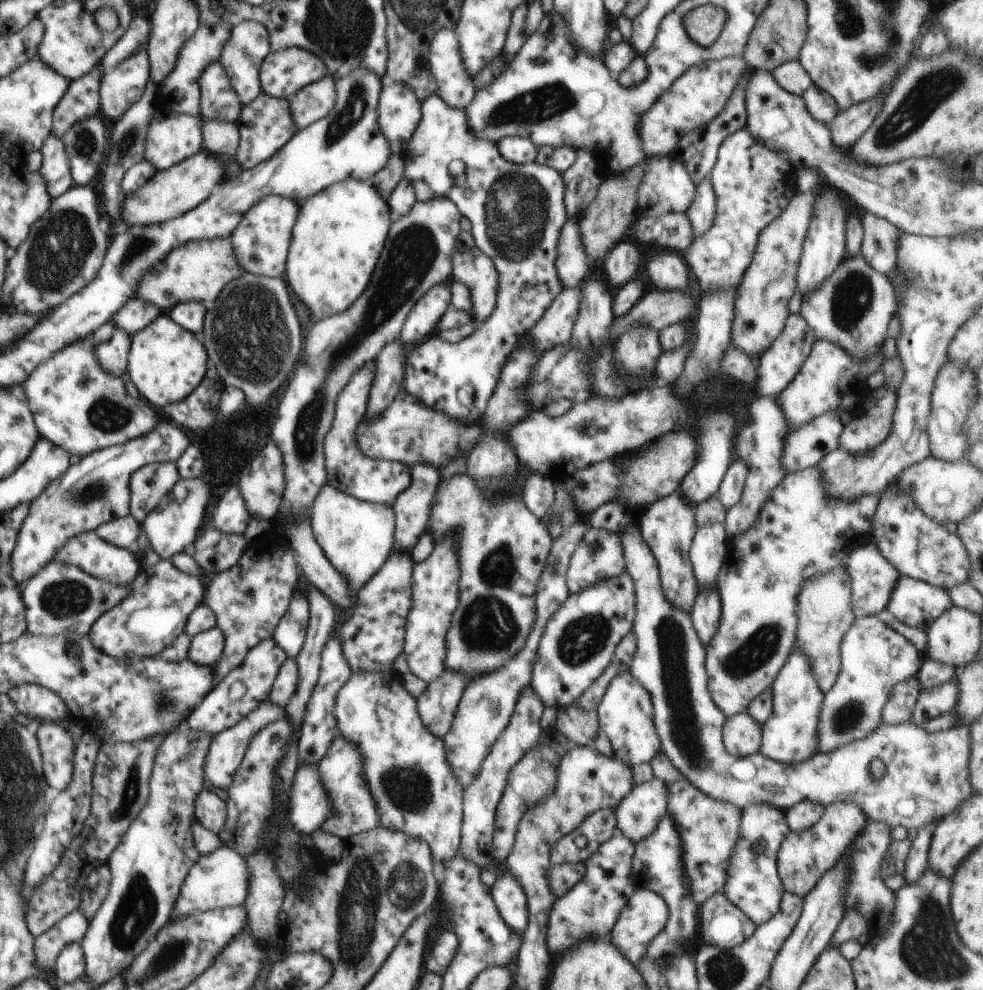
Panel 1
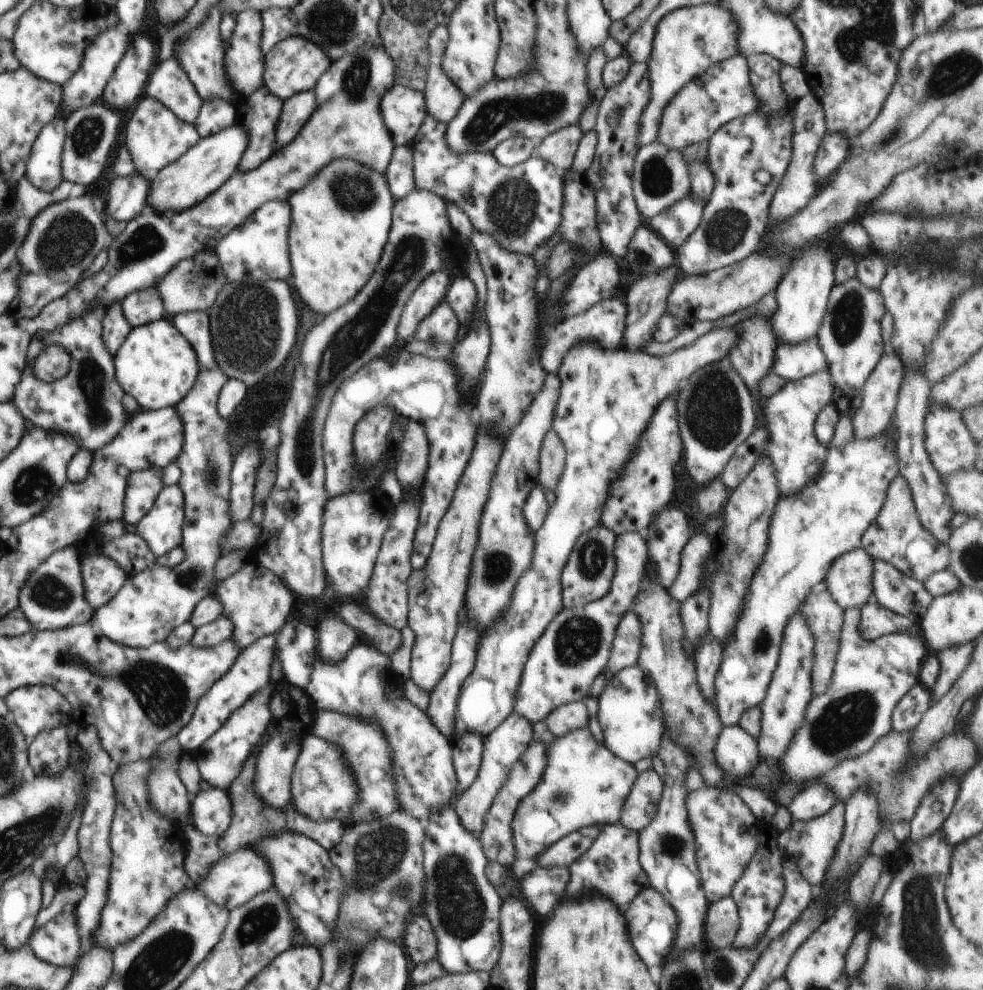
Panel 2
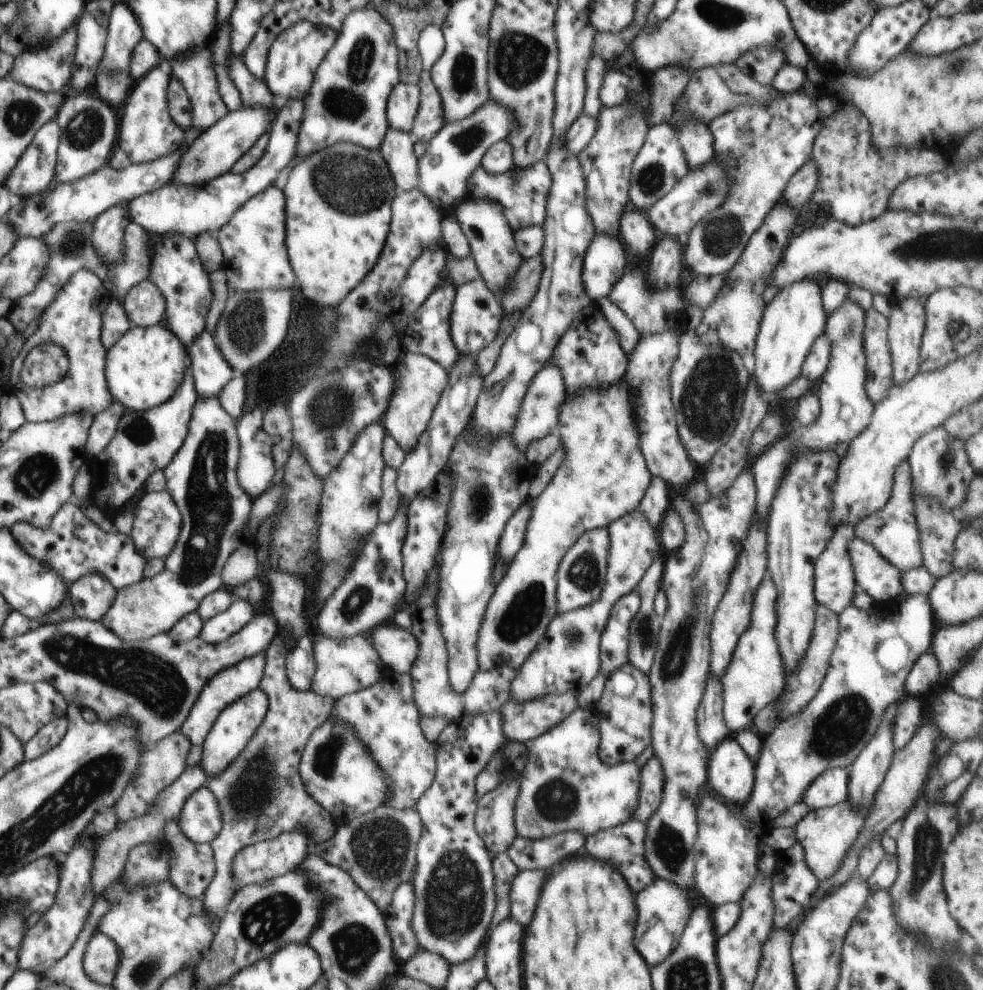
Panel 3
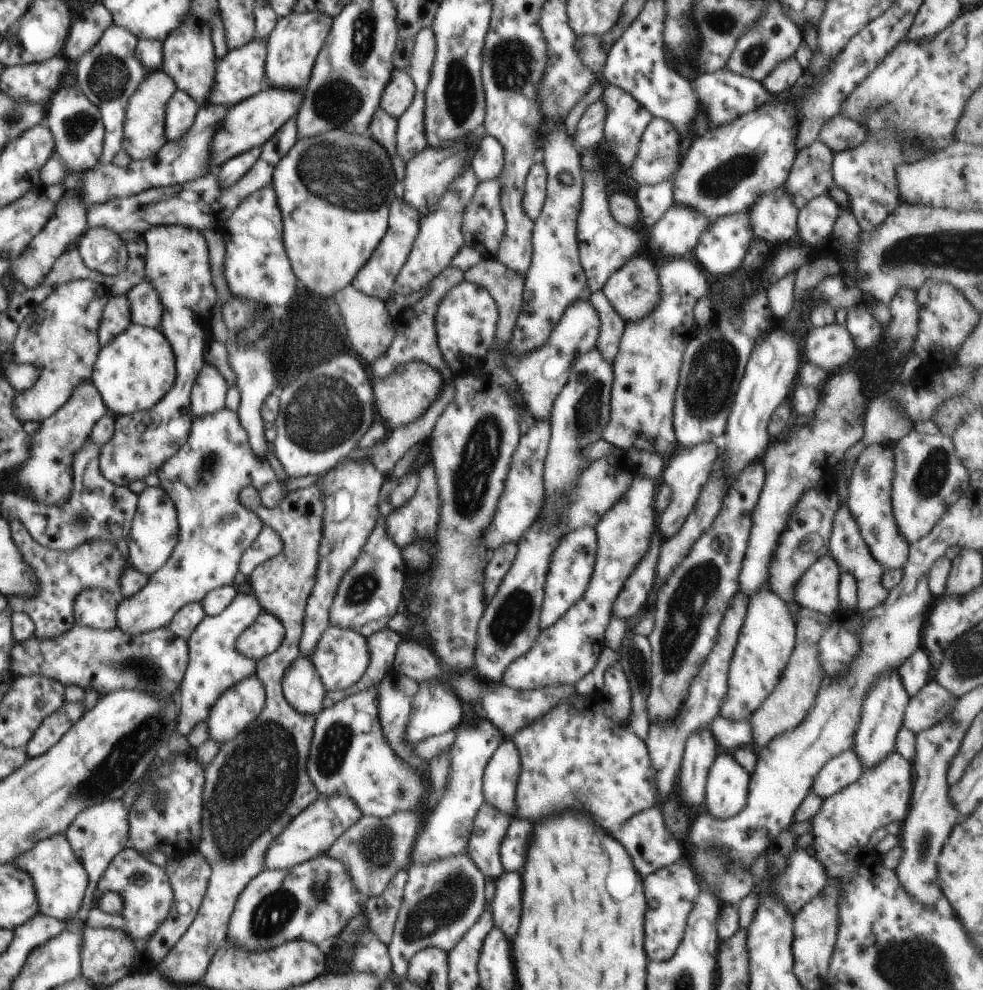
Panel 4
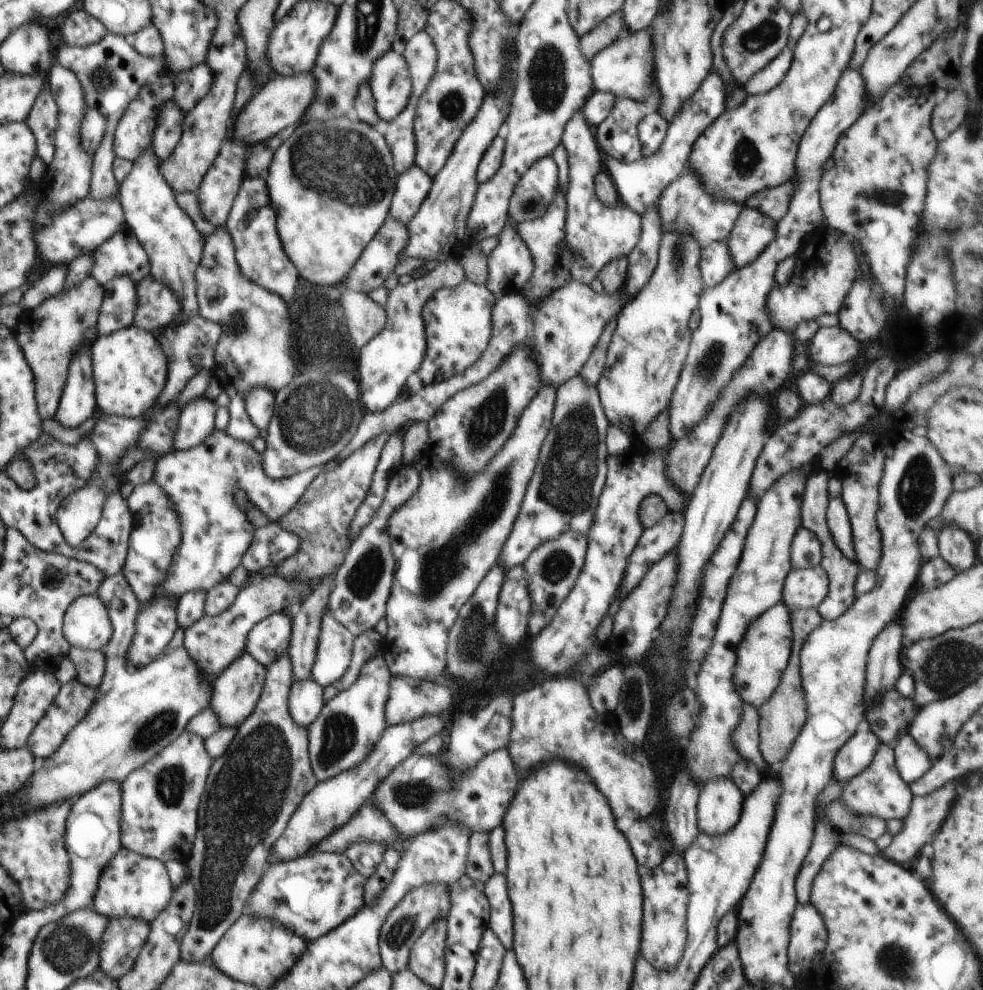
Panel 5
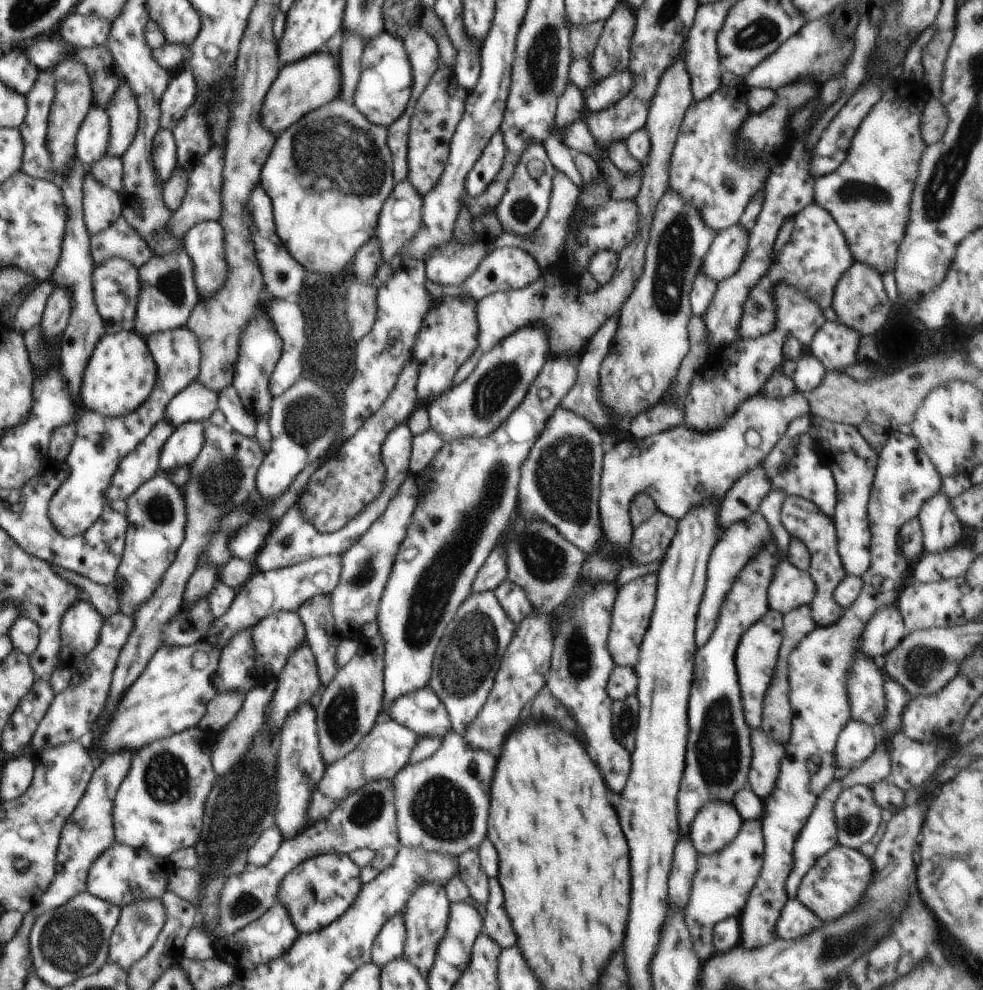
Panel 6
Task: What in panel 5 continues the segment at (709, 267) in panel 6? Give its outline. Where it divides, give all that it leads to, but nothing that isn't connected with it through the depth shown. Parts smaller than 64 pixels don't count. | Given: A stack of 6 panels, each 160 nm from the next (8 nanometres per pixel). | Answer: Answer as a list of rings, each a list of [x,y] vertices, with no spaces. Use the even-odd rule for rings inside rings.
[[[744,206],[732,232],[726,239],[735,268],[751,263],[775,240],[777,222],[757,208]]]

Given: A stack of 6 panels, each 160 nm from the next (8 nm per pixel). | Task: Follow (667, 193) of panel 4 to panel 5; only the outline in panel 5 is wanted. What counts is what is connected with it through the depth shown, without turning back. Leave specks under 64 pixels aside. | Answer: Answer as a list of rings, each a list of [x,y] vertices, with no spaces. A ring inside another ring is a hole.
[[[714,70],[708,74],[700,90],[684,102],[684,108],[669,122],[666,138],[662,146],[651,156],[642,157],[633,163],[623,163],[604,155],[604,169],[611,176],[619,200],[629,209],[642,216],[647,209],[658,204],[660,195],[664,189],[672,184],[688,168],[687,162],[696,139],[724,112],[726,92],[724,81]]]

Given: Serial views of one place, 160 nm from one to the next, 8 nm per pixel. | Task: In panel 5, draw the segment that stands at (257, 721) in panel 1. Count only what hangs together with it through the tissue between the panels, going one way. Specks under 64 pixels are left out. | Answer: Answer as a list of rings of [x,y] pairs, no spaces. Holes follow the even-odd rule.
[[[243,652],[219,674],[219,677],[213,682],[209,704],[222,728],[238,728],[239,724],[252,714],[258,699],[262,696],[266,671],[267,668],[263,664]]]

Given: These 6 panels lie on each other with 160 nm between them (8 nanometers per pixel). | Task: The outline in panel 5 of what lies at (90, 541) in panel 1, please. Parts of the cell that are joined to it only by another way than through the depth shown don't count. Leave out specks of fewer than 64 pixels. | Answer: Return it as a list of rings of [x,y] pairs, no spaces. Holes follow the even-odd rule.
[[[98,595],[78,597],[66,611],[63,631],[72,647],[102,650],[113,633],[112,623],[102,599]]]

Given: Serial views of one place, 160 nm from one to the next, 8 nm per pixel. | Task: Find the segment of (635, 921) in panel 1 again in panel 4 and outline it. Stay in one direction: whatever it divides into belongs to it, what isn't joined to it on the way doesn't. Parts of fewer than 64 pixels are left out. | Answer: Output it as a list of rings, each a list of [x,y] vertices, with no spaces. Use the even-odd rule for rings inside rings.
[[[678,859],[644,878],[644,892],[648,898],[644,932],[646,932],[646,956],[650,960],[670,960],[680,946],[687,925],[687,918],[697,899],[701,885],[691,864]]]

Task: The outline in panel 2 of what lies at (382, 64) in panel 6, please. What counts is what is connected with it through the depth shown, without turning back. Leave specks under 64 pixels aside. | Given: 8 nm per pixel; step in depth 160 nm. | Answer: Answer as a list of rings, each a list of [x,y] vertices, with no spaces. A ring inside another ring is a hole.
[[[399,84],[392,85],[381,100],[381,115],[395,146],[408,146],[427,115],[423,93]]]

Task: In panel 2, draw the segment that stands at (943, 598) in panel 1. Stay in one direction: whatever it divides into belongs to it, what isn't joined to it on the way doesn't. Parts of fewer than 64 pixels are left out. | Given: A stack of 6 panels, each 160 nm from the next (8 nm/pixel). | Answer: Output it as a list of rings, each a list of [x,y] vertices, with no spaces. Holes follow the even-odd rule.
[[[874,559],[874,572],[873,572],[873,595],[880,603],[880,606],[895,612],[896,614],[910,617],[916,621],[920,621],[926,614],[930,603],[933,598],[926,590],[923,582],[919,582],[911,576],[902,574],[892,564],[881,561],[880,559]]]

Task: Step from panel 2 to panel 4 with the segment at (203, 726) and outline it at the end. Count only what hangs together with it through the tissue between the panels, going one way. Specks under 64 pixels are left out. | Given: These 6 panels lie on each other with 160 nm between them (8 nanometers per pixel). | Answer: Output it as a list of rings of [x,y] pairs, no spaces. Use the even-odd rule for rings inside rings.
[[[238,592],[226,610],[214,616],[206,615],[193,630],[187,640],[189,663],[174,700],[178,708],[176,732],[187,737],[198,723],[207,720],[212,707],[223,692],[245,678],[256,676],[257,664],[251,658],[240,654],[235,642],[244,629],[254,624],[261,612],[260,603],[252,593]]]

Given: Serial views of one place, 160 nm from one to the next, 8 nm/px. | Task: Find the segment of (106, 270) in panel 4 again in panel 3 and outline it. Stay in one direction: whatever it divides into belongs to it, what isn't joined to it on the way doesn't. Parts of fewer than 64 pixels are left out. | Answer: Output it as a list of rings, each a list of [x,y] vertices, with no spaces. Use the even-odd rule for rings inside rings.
[[[129,202],[107,208],[93,221],[93,249],[105,263],[114,264],[121,259],[124,250],[124,230],[132,223],[127,213]]]

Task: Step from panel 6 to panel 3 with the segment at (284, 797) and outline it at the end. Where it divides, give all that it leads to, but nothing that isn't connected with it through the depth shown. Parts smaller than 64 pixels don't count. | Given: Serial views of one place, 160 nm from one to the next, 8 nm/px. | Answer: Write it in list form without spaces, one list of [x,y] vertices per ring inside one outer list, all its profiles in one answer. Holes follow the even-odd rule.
[[[304,635],[287,652],[285,667],[290,684],[296,691],[308,691],[315,673],[313,638]]]

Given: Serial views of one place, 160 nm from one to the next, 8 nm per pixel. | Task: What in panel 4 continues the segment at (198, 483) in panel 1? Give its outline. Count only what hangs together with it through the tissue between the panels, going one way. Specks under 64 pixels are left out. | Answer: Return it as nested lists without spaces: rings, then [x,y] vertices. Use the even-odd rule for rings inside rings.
[[[146,487],[137,495],[137,509],[133,516],[130,535],[127,536],[129,562],[141,573],[150,576],[170,558],[179,539],[177,510],[169,494],[160,487]]]

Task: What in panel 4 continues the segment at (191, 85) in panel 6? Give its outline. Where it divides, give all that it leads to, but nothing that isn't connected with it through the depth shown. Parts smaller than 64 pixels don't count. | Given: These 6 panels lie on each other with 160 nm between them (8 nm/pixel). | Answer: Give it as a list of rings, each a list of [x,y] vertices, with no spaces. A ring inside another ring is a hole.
[[[254,37],[247,45],[232,49],[224,58],[218,60],[215,72],[215,85],[209,96],[209,102],[223,106],[226,110],[238,102],[262,91],[267,57],[266,37]]]

